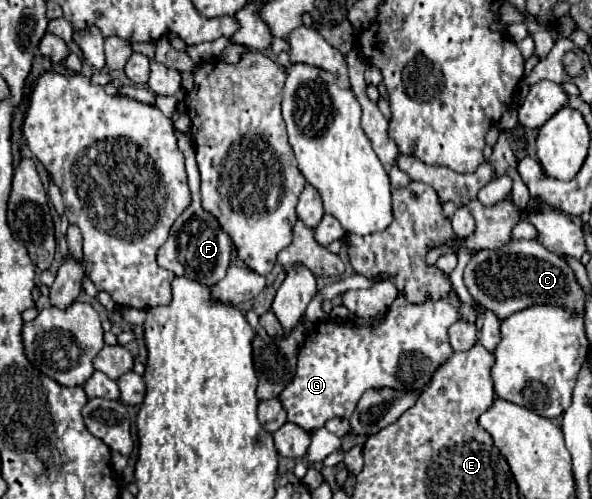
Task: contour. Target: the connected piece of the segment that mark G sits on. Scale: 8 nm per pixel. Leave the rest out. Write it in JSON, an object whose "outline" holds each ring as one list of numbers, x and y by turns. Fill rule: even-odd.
{"outline":[[450,292,440,300,426,298,422,304,412,304,406,300,406,296,400,294,388,308,384,320,372,326,356,328,350,322,338,324,332,320,316,324,316,330,306,338,306,342,298,352,298,366,292,382,280,394,280,400,288,412,288,420,312,432,322,428,326,420,334,416,340,418,352,416,360,396,368,388,384,388,384,386,404,388,404,390,424,388,424,384,430,382,440,362,446,362,454,352,448,342,448,328,456,320,460,320,460,298]]}

